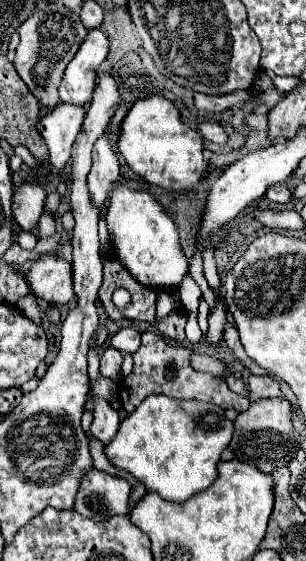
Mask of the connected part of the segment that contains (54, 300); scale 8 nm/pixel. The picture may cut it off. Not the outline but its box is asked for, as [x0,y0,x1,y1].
[24,254,74,306]

